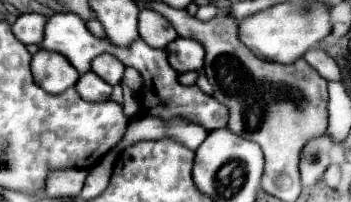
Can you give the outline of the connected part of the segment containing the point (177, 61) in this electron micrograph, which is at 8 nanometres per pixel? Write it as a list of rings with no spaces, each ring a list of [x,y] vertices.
[[[178,37],[174,39],[166,49],[170,53],[168,61],[178,73],[186,71],[200,71],[204,65],[204,47],[200,47],[196,39],[184,39]]]

